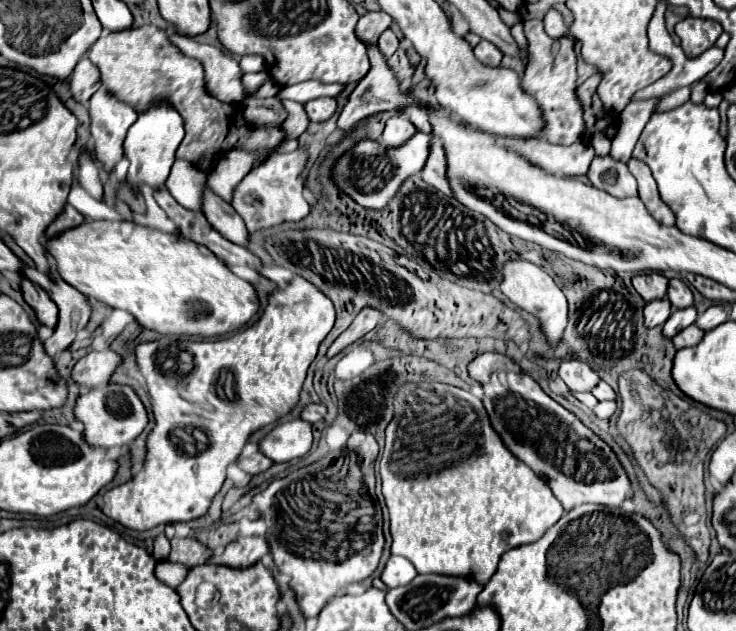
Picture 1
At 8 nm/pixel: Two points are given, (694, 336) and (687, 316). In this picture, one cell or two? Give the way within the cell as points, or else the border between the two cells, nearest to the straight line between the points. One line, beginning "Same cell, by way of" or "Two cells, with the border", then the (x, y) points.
Two cells, with the border (671, 339), (680, 331), (683, 331), (684, 329), (690, 327), (690, 325), (694, 324)

